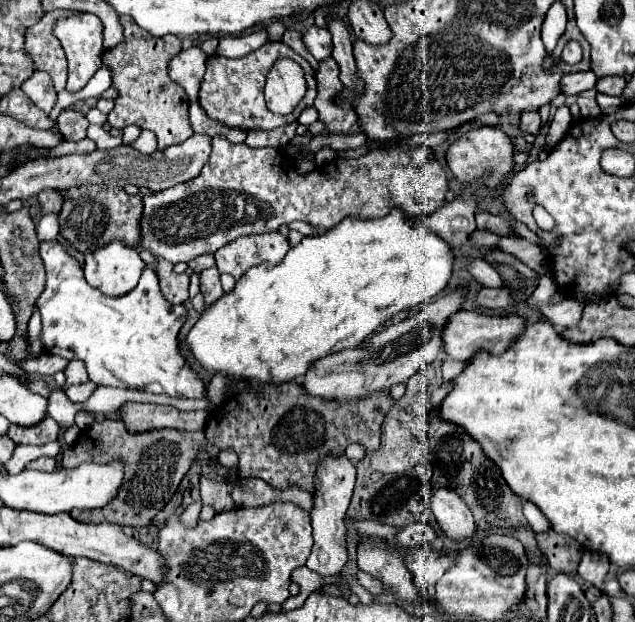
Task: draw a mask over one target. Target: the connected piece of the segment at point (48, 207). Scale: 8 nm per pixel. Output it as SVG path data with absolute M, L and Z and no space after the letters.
M43 190L39 194L39 202L41 202L43 214L59 212L61 210L61 190Z

